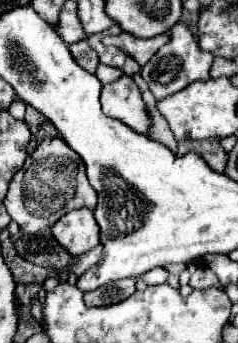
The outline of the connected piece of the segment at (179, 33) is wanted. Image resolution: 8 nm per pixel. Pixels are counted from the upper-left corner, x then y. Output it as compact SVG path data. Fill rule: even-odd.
M177 22L173 28L169 28L169 42L165 46L161 46L161 50L141 68L141 76L149 84L149 90L153 92L153 96L157 100L161 100L165 96L171 96L171 94L183 90L191 82L207 80L211 64L213 64L213 54L199 48L189 24Z

